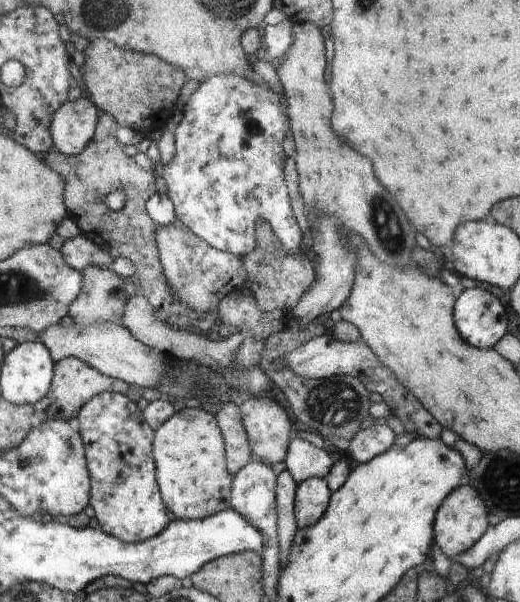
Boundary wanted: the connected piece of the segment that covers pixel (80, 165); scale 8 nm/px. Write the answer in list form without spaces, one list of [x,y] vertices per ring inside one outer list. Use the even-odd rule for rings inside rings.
[[[106,113],[99,118],[98,130],[89,145],[77,155],[65,155],[55,149],[50,150],[44,158],[47,167],[51,167],[62,176],[66,186],[66,208],[69,218],[78,224],[83,236],[95,241],[97,228],[115,228],[109,238],[119,240],[111,242],[111,246],[117,244],[117,252],[111,252],[113,256],[125,256],[135,266],[132,280],[138,285],[139,293],[151,304],[156,316],[167,322],[175,329],[199,328],[199,330],[211,330],[218,322],[217,312],[195,315],[193,310],[181,303],[173,291],[169,292],[170,286],[166,282],[165,272],[162,270],[161,260],[158,258],[157,228],[153,220],[148,216],[145,209],[147,200],[158,191],[155,187],[155,178],[152,172],[145,172],[139,168],[133,157],[125,156],[121,150],[121,144],[115,138],[115,119],[113,115]],[[115,190],[125,192],[125,203],[118,212],[109,210],[103,200]],[[95,212],[97,212],[97,228],[95,228]]]

